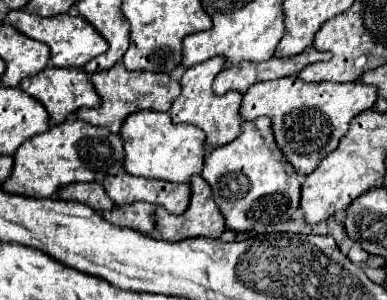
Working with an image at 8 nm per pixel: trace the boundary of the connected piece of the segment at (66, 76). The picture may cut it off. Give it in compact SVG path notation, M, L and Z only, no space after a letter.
M48 67L48 69L40 71L38 75L22 79L20 89L44 105L44 109L48 111L48 117L50 117L50 125L62 123L68 115L72 115L80 107L98 107L98 101L100 101L94 91L94 85L90 83L88 73L82 69Z

